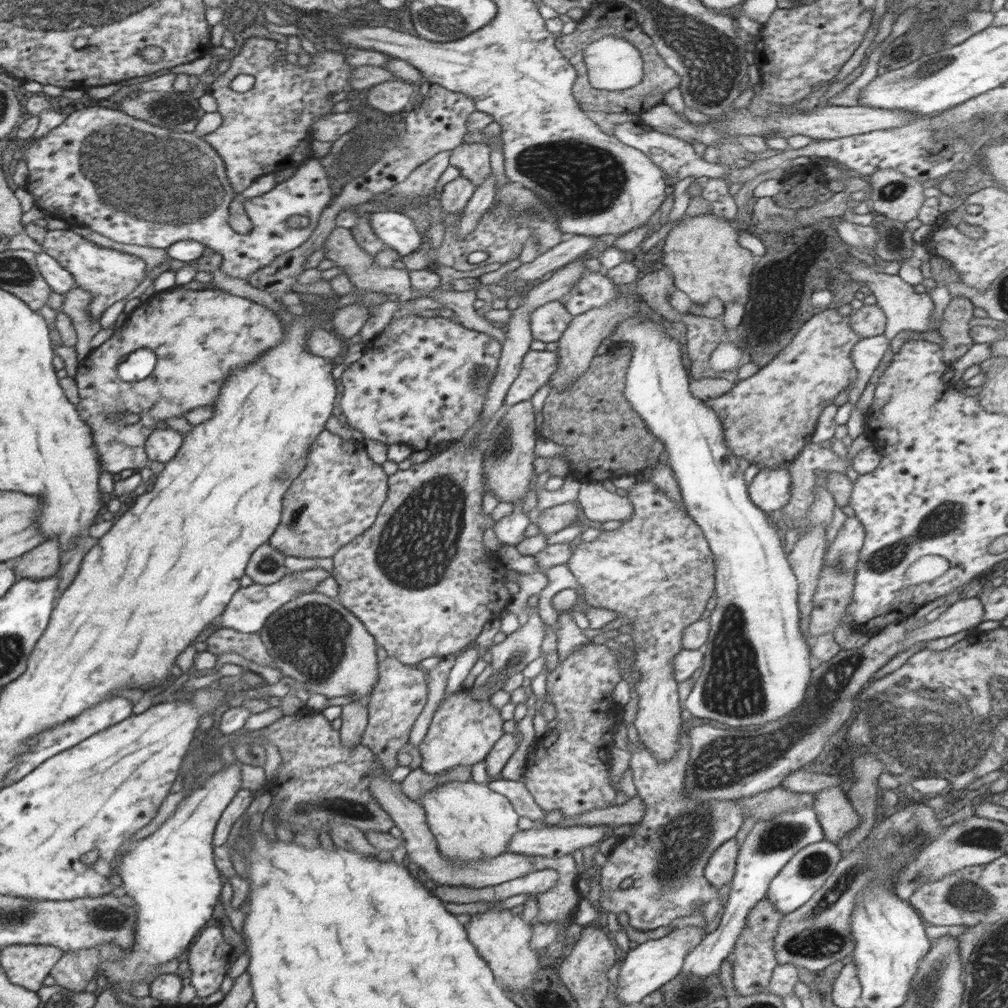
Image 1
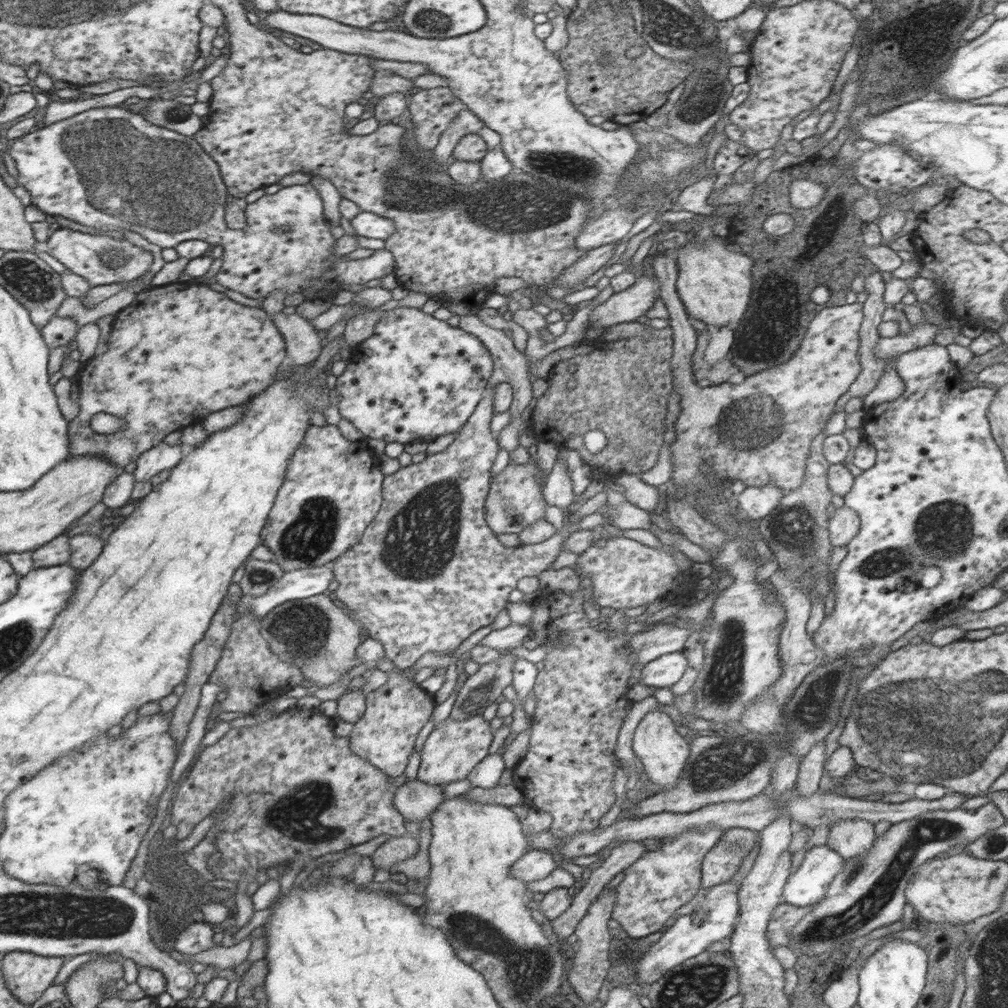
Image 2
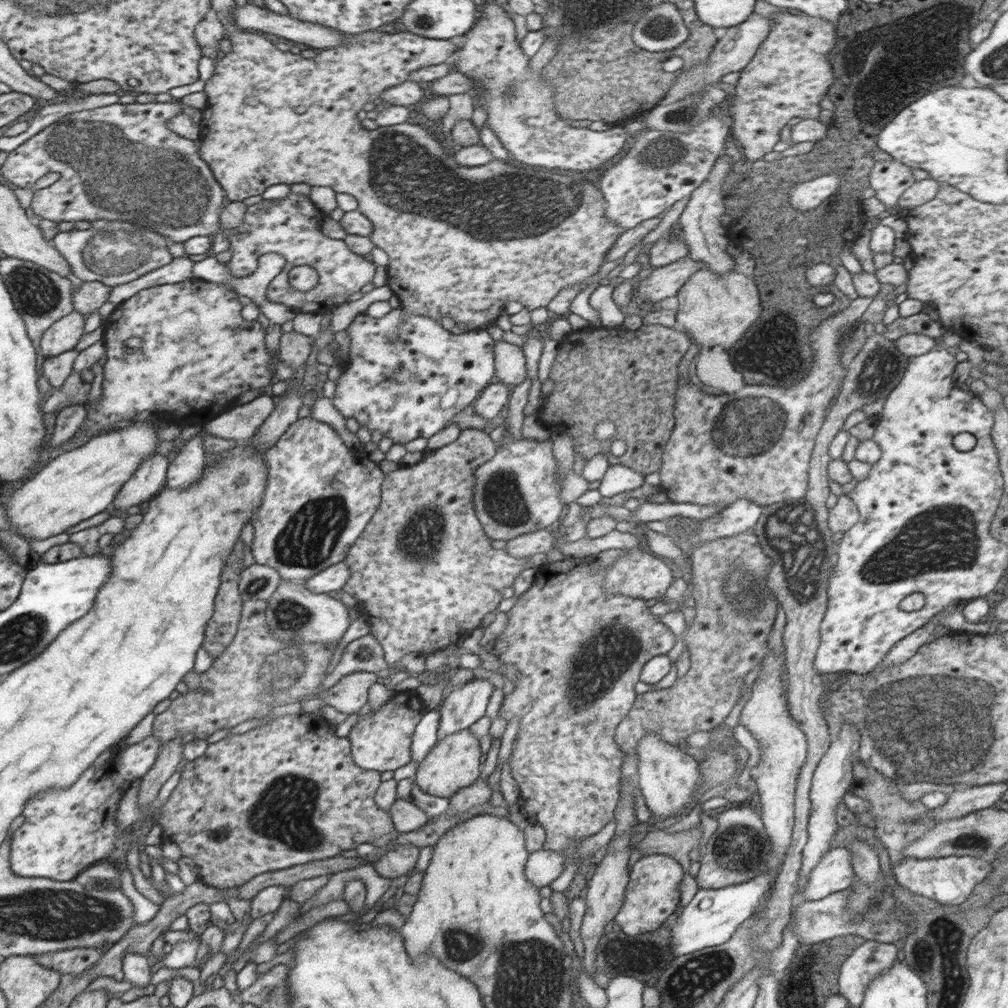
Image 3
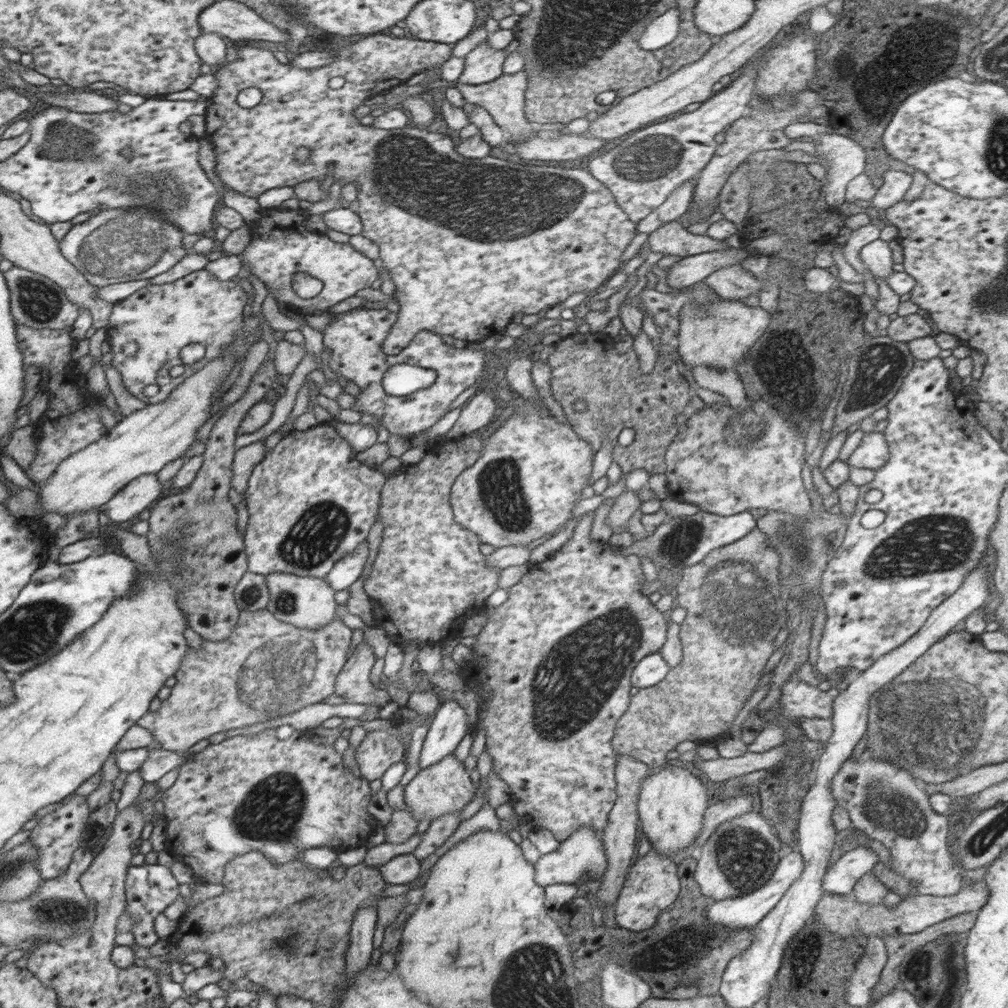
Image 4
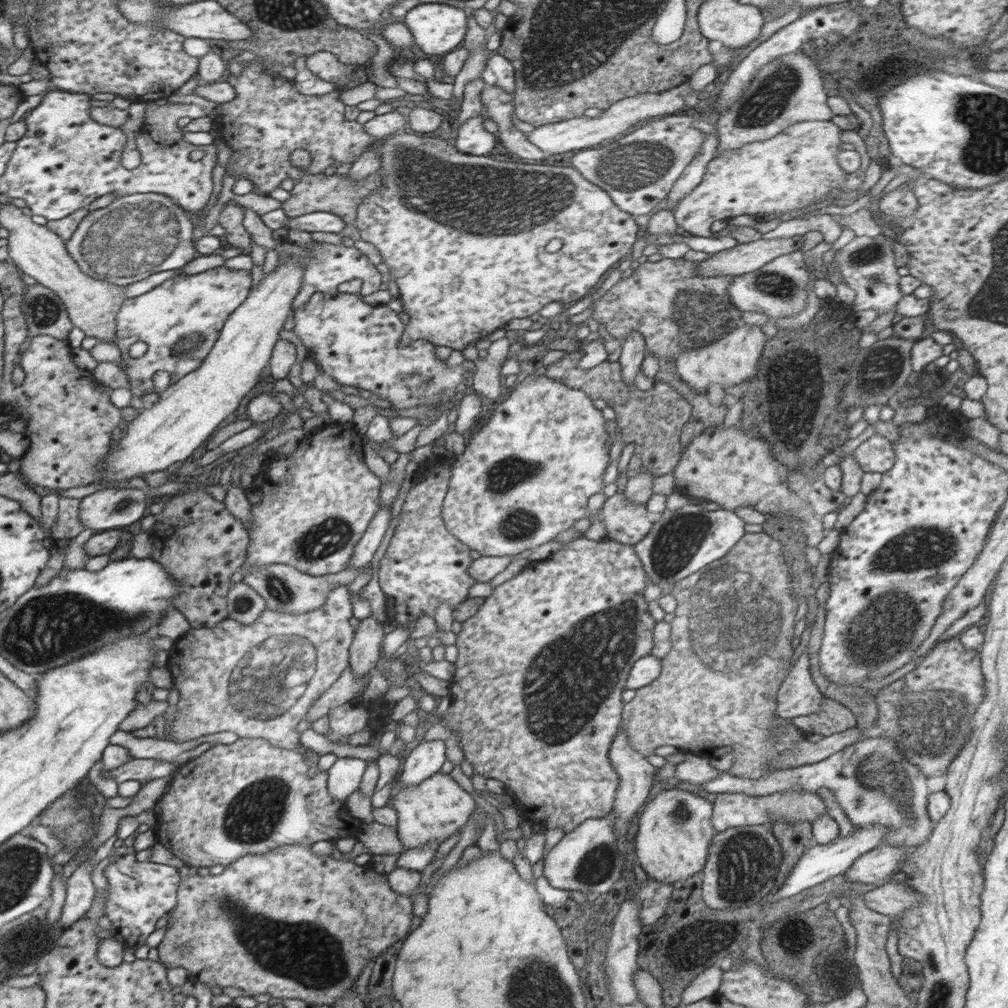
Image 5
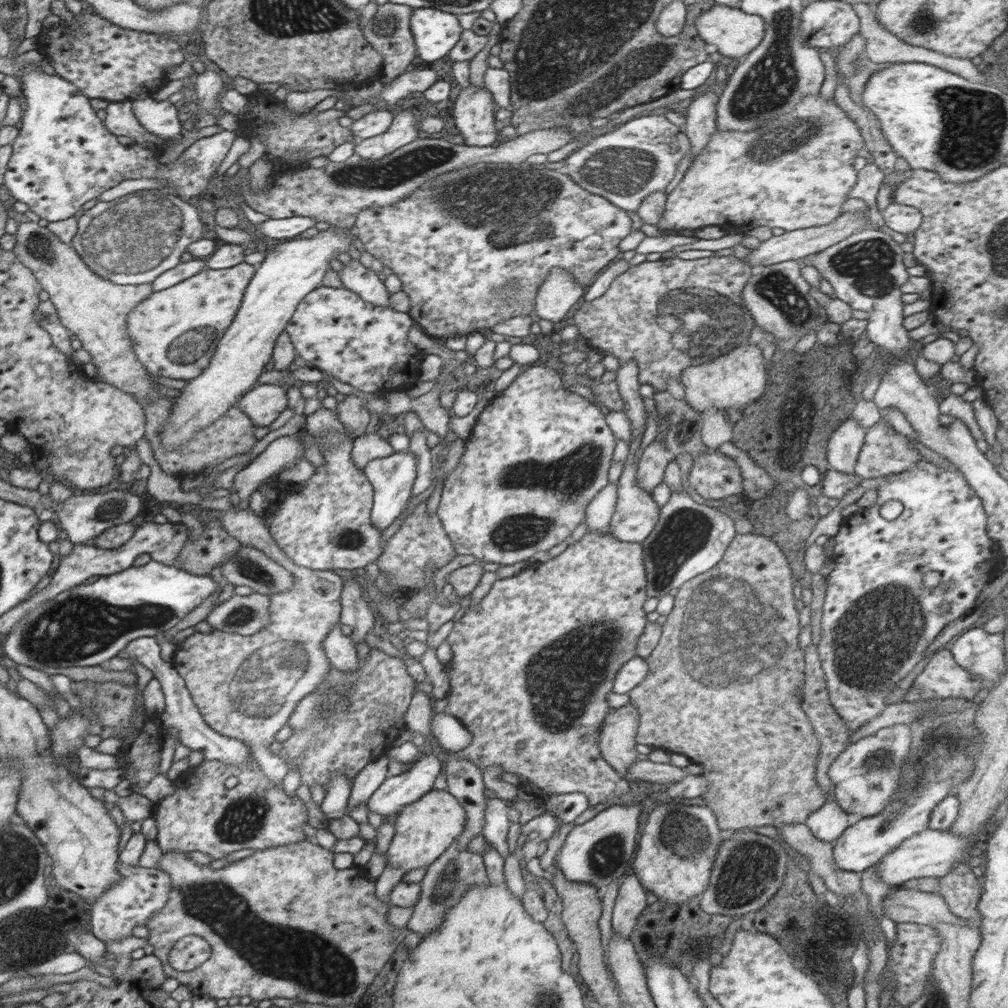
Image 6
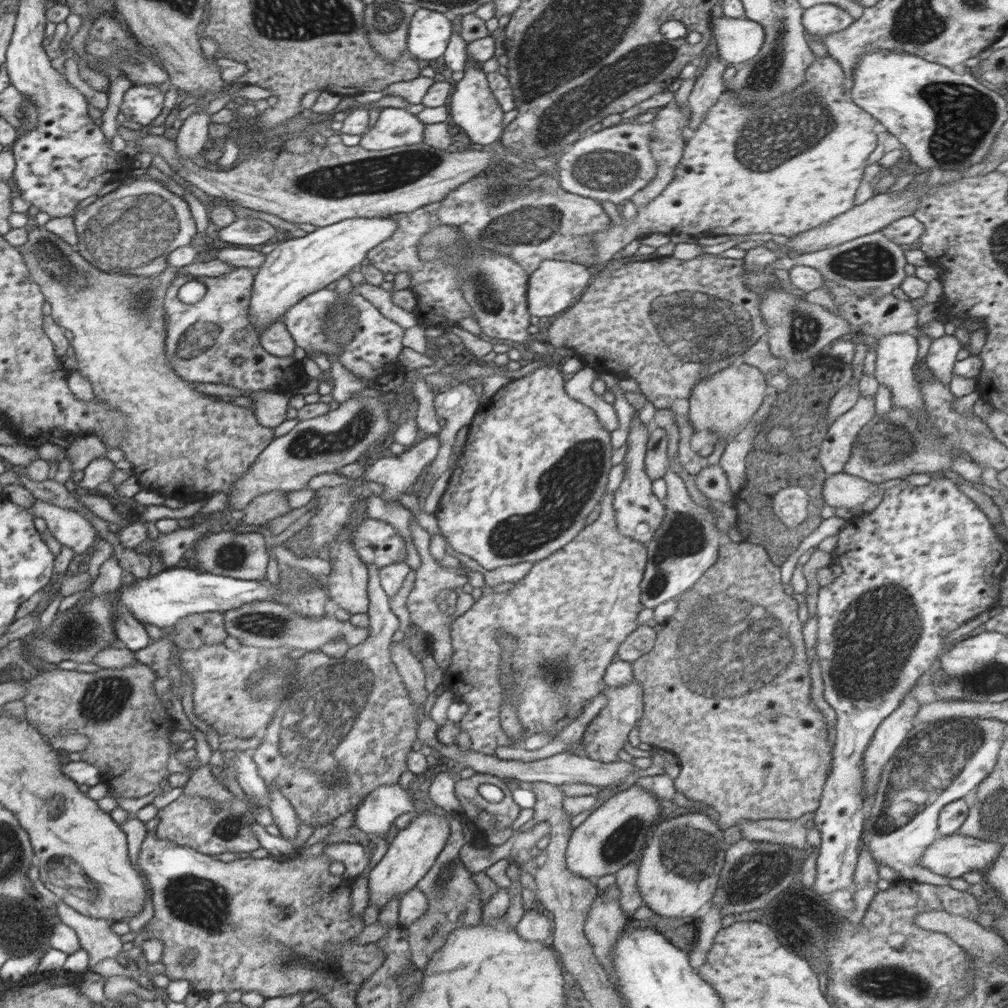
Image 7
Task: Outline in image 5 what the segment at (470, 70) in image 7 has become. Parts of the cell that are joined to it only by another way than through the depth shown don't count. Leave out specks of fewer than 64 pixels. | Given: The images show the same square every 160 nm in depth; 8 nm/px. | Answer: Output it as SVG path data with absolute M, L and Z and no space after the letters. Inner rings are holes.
M470 117L459 127L455 147L462 153L486 155L496 146L496 137L484 129L484 117Z

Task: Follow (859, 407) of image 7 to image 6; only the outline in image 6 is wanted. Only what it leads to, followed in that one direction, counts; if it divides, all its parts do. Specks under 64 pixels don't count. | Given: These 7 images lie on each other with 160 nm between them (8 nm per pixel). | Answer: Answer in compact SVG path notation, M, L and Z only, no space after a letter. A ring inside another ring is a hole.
M849 413L829 436L827 440L826 458L832 470L854 474L855 464L861 451L866 429Z

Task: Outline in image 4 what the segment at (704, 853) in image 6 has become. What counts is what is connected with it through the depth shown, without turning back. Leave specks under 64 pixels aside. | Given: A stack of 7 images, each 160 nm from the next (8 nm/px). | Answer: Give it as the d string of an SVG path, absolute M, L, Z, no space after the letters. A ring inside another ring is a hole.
M676 766L655 768L655 774L648 777L640 790L638 815L644 832L651 848L663 856L670 857L684 848L689 848L699 835L704 812L710 807L710 799L706 794L703 782L688 770Z

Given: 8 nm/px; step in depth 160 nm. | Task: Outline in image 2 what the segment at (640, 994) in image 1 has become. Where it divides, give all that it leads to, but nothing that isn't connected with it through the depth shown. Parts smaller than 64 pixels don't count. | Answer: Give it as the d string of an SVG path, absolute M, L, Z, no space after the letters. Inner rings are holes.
M725 883L711 887L703 901L694 907L693 911L686 915L681 915L672 926L666 928L665 933L659 934L658 940L649 948L649 951L639 960L635 971L638 983L651 985L659 981L664 973L674 967L680 966L684 960L692 957L701 958L701 952L718 942L731 936L733 928L739 918L739 884Z

